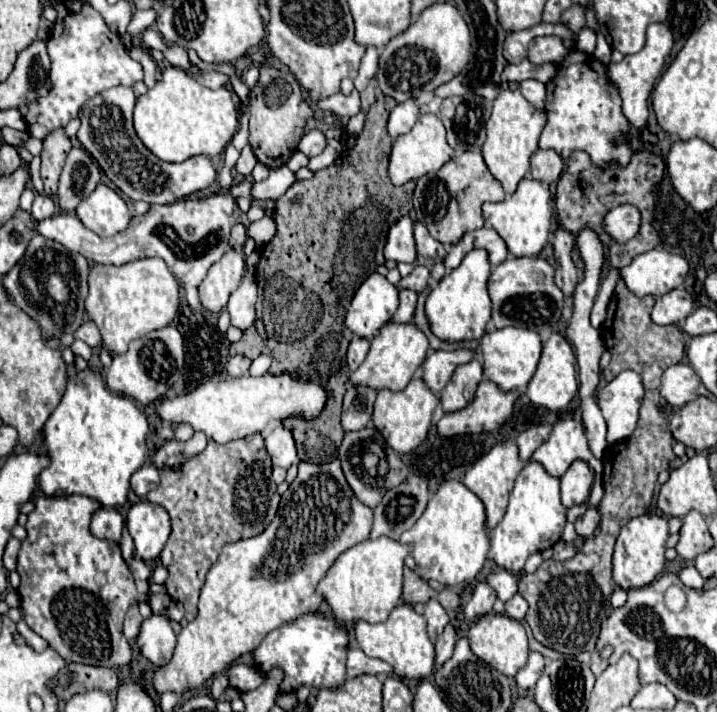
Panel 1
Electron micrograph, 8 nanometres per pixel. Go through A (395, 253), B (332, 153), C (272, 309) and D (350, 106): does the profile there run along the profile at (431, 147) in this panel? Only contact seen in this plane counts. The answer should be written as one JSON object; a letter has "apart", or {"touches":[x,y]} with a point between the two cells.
{"A":"apart","B":"apart","C":{"touches":[388,170]},"D":"apart"}

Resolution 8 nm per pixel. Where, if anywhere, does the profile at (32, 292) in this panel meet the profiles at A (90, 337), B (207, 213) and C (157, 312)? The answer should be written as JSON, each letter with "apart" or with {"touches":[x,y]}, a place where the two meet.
{"A":{"touches":[78,327]},"B":{"touches":[65,247]},"C":{"touches":[88,291]}}

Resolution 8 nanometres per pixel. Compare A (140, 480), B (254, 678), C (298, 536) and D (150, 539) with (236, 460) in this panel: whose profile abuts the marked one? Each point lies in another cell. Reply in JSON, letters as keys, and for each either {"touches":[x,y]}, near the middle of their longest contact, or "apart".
{"A":{"touches":[156,487]},"B":"apart","C":{"touches":[217,560]},"D":{"touches":[169,519]}}

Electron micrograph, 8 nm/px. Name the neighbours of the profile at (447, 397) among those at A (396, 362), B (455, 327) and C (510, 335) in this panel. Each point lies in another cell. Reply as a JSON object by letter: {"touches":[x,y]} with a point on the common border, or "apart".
{"A":"apart","B":"apart","C":{"touches":[482,368]}}

